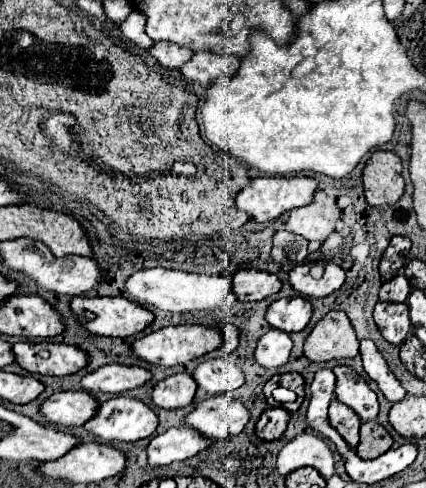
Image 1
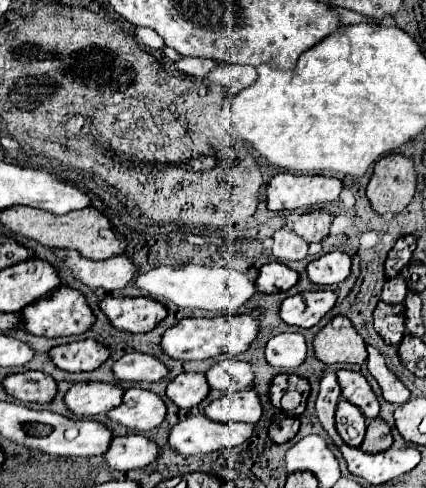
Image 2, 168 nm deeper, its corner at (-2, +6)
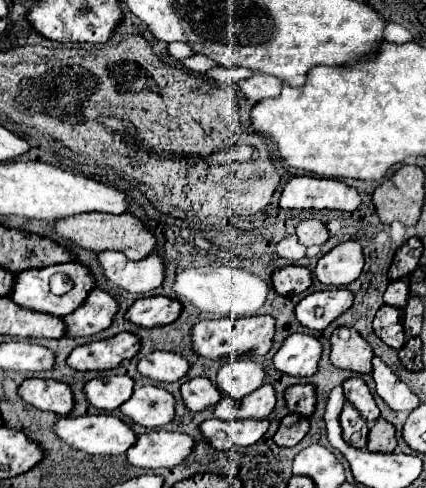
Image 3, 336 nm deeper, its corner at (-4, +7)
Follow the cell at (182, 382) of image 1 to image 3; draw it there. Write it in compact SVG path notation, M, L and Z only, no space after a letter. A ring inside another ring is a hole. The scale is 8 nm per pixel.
M201 376L201 378L193 378L185 384L181 384L181 398L189 410L199 412L203 408L215 406L221 398L221 392L217 386L213 386L213 382L209 378Z

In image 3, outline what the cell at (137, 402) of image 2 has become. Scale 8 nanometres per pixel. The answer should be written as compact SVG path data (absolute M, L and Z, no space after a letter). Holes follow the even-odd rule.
M141 386L121 406L121 412L145 428L159 428L173 420L175 398L159 386Z

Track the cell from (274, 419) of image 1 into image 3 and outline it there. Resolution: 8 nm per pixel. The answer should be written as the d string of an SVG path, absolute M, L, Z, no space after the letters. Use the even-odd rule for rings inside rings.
M287 414L281 424L279 430L275 432L275 444L277 446L295 446L309 430L309 422L303 416L295 416L295 414Z

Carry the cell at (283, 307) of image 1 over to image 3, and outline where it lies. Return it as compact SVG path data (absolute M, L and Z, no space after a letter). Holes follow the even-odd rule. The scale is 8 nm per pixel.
M345 288L313 292L313 294L307 294L295 306L295 316L309 330L323 330L341 312L345 312L351 306L351 302L353 302L353 294L347 292Z

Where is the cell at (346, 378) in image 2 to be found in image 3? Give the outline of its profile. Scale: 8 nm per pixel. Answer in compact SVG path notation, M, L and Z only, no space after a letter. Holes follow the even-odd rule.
M347 378L343 382L343 390L345 390L345 398L361 412L361 416L367 422L375 422L379 418L379 408L373 400L373 394L369 392L367 384L361 378Z

